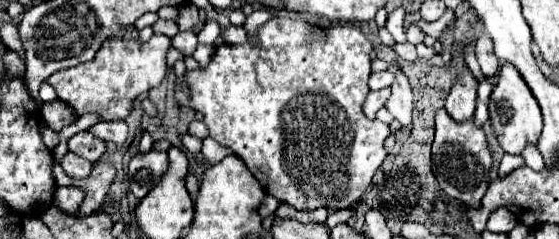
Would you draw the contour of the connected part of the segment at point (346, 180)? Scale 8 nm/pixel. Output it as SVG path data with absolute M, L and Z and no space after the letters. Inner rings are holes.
M277 16L277 18L265 22L259 28L257 42L247 40L245 44L235 44L235 46L219 44L215 48L215 54L211 56L211 62L209 62L207 68L185 72L185 84L187 84L189 92L175 86L173 98L175 98L177 106L187 106L187 108L193 108L193 110L199 110L199 112L205 114L203 122L209 128L209 136L213 140L217 140L221 146L231 148L245 162L245 166L259 180L259 184L265 188L267 194L275 196L281 202L289 202L291 206L299 208L299 210L315 210L315 208L341 210L341 208L351 208L361 198L361 194L369 188L375 170L381 166L381 162L387 156L387 150L383 148L383 142L389 136L389 126L379 122L377 118L375 120L365 118L365 114L361 110L363 100L369 94L369 86L367 86L369 74L371 74L371 58L369 58L369 54L373 50L369 38L357 26L351 26L351 24L337 24L337 26L325 28L325 36L321 40L311 40L311 32L313 32L313 24L305 22L303 18Z

